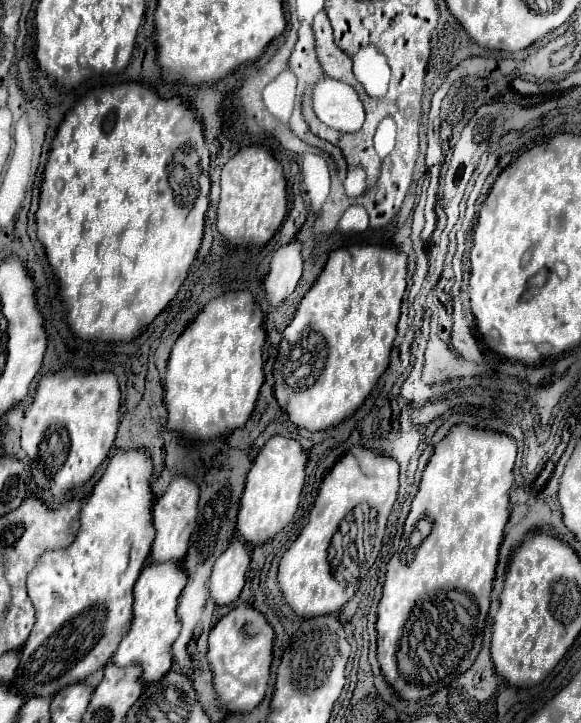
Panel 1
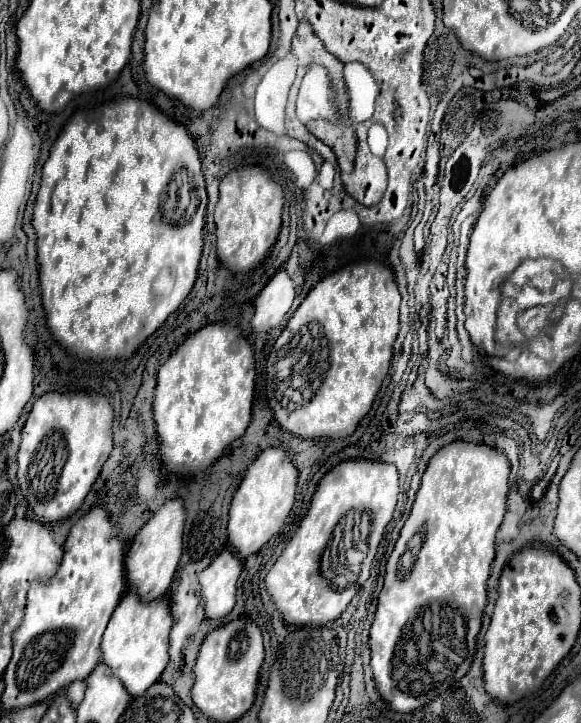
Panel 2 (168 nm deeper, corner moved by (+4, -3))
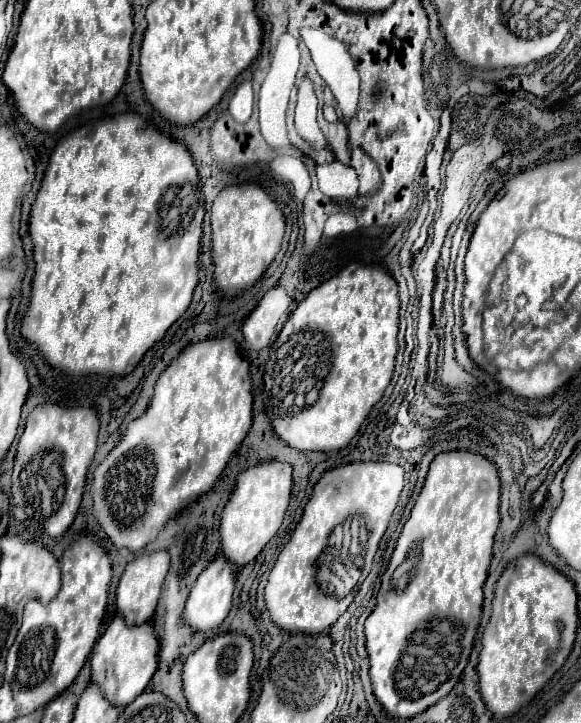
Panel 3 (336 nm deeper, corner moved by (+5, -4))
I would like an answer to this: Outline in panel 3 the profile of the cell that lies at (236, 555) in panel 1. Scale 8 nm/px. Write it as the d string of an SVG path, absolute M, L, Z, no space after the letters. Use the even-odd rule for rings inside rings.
M219 555L193 585L183 609L183 623L195 631L209 631L219 627L231 609L233 589L235 589L235 567L223 555Z

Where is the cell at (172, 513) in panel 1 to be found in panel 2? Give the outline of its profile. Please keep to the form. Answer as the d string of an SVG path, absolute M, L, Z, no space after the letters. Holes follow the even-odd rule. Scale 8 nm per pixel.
M168 498L132 540L130 550L126 554L126 576L130 590L134 590L144 602L164 596L170 588L170 580L174 578L178 560L182 556L184 522L186 522L184 502L180 498Z

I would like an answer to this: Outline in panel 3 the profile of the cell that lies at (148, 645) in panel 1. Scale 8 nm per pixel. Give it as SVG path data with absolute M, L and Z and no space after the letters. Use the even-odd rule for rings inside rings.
M117 615L107 625L105 633L99 637L99 641L93 647L91 671L93 671L93 681L97 681L97 685L103 689L111 705L125 707L129 705L129 701L135 701L135 697L147 689L153 673L157 671L157 651L159 645L151 623L129 627L123 621L123 617Z

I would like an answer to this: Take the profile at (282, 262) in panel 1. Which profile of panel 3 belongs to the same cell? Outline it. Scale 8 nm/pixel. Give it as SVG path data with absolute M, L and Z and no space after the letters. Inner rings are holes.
M273 287L265 293L265 297L259 301L259 305L247 317L241 329L247 349L261 351L269 345L275 327L281 315L287 311L287 307L289 307L289 297L281 287Z

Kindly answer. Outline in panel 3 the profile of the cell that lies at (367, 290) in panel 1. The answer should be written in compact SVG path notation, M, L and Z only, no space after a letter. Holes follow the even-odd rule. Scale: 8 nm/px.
M351 263L315 287L289 315L265 365L265 409L281 441L299 451L347 447L393 377L397 331L397 281L386 268Z

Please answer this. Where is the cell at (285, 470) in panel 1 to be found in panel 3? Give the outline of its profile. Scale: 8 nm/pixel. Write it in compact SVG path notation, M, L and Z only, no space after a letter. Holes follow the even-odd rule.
M279 461L255 465L237 477L235 491L231 493L231 499L221 511L219 525L221 545L227 561L237 567L245 567L261 553L261 549L269 543L269 539L279 531L283 523L291 497L291 487L291 465Z

